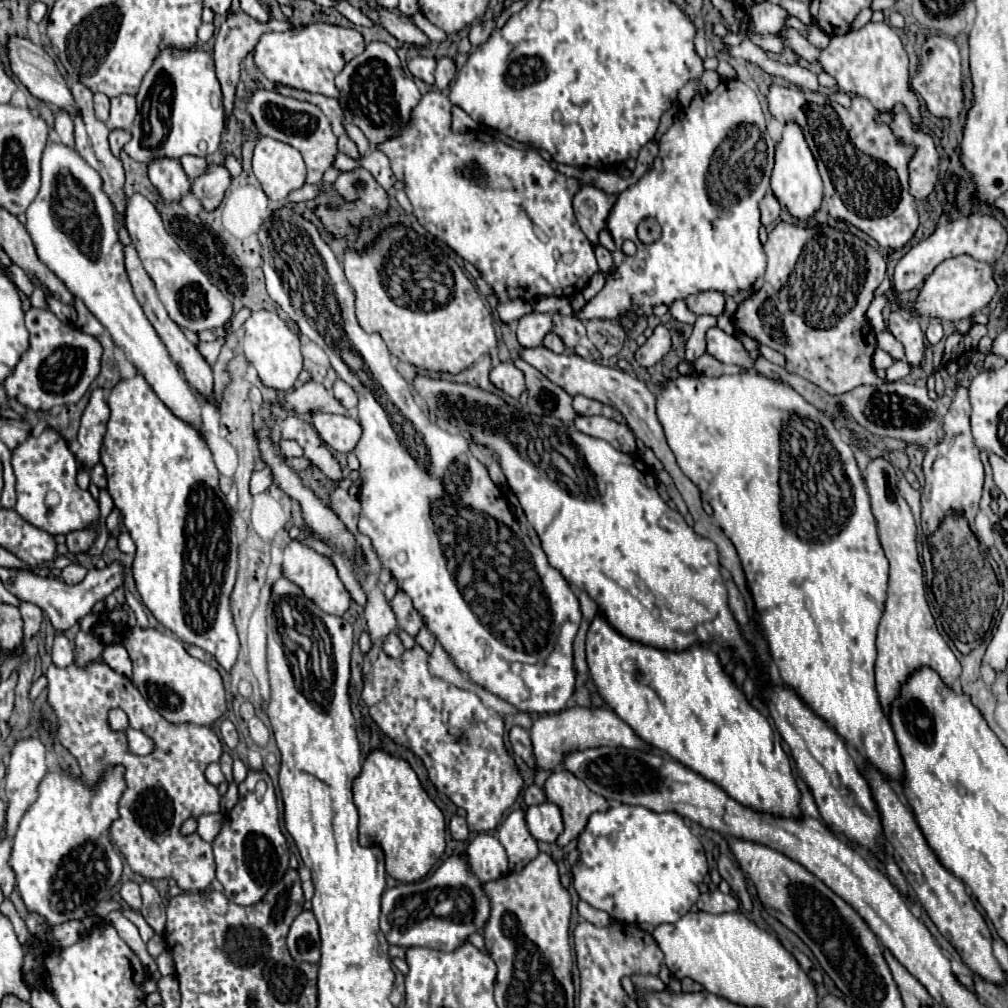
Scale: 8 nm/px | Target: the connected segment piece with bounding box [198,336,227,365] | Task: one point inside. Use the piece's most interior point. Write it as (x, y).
(210, 351)

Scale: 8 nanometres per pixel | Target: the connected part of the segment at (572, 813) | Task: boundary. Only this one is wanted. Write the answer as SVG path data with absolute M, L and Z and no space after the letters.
M568 770L554 772L546 780L544 790L548 802L558 804L562 810L564 832L556 840L560 847L566 846L570 840L576 840L584 832L588 818L594 812L606 812L610 808L606 798L594 794L582 780L574 778L574 774L570 774Z

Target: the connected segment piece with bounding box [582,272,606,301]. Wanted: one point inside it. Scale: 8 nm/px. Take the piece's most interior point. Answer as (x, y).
(595, 285)

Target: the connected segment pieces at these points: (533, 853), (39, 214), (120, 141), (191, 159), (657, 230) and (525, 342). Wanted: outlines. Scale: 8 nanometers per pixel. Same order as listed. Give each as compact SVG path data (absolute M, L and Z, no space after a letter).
M524 810L508 814L508 818L498 828L498 840L508 852L512 870L520 870L538 856L538 846L526 826Z
M48 142L42 154L42 184L38 190L38 196L26 210L26 230L34 240L36 252L42 258L46 266L66 284L66 288L78 296L86 308L98 318L98 322L110 332L112 340L120 350L124 350L126 358L134 364L138 372L144 374L148 384L154 388L158 398L184 422L196 426L202 430L202 418L200 418L200 402L194 398L194 392L190 390L184 376L174 366L166 346L162 346L162 340L150 326L146 314L142 314L142 306L138 306L138 300L134 298L134 290L130 286L126 268L124 268L124 252L122 244L118 240L116 232L116 218L114 218L114 206L110 198L106 196L102 188L100 174L70 146L66 144L54 144Z
M121 129L111 131L108 136L110 148L112 148L112 152L114 152L116 156L120 154L122 146L128 143L130 139L131 139L130 132Z
M192 154L182 156L180 164L182 164L182 168L184 168L184 172L188 174L190 180L194 180L198 174L202 174L206 170L206 160L200 158L200 156L192 156Z
M646 218L646 220L640 222L640 226L638 226L638 238L640 238L644 244L652 244L652 242L656 242L660 236L662 236L662 228L660 228L660 224L658 224L654 218Z
M530 312L518 320L518 342L520 346L540 346L544 336L550 332L552 320L550 314L540 314L540 312Z

